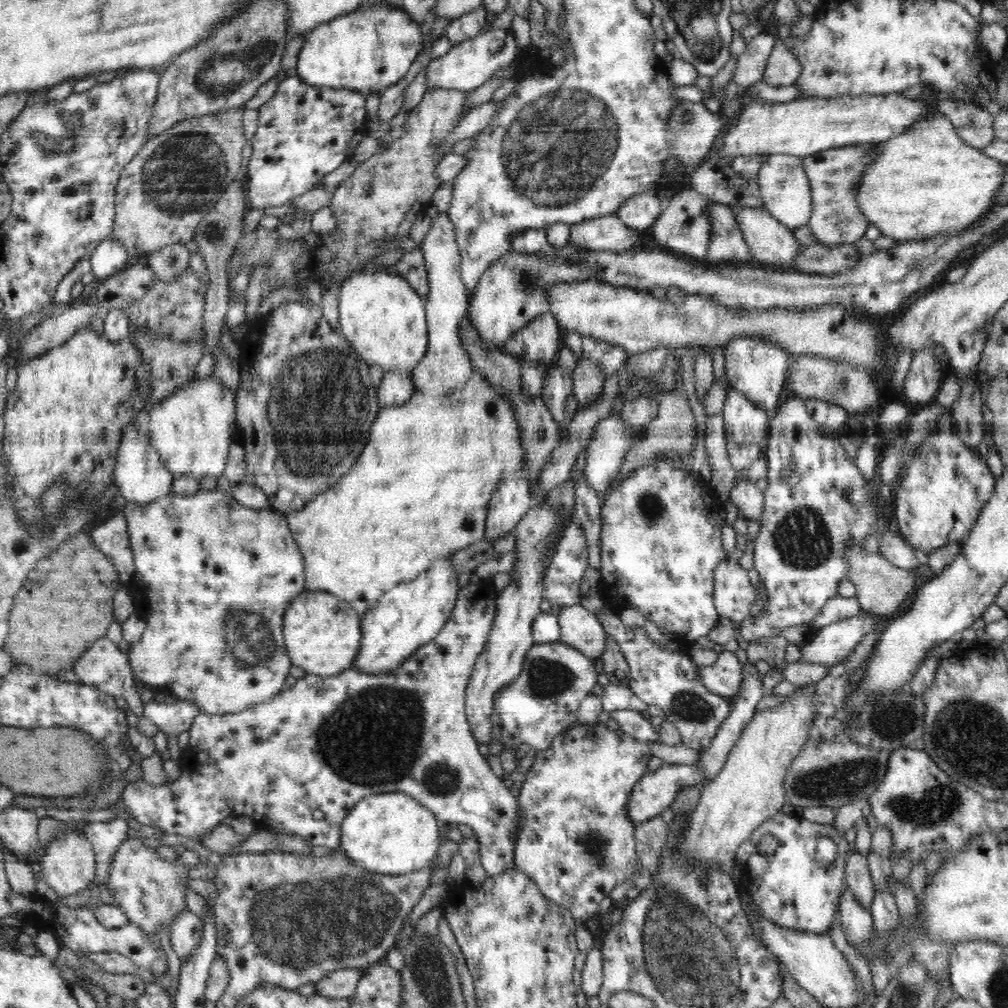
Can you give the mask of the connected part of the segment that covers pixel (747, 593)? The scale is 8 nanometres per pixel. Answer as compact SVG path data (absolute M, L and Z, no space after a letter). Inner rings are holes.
M726 558L718 562L712 573L716 611L720 616L741 624L745 618L750 617L750 608L758 598L758 589L752 585L748 570L740 563Z

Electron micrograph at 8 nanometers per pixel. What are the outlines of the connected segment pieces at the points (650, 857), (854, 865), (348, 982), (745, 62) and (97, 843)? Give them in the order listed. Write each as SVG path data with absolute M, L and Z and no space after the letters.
M661 816L649 818L635 826L636 852L643 872L652 874L659 867L668 829L668 823Z
M853 846L850 854L845 858L844 884L852 890L854 897L859 900L863 908L872 908L875 884L871 879L871 872L866 857L855 851Z
M360 969L333 970L315 984L315 992L335 999L351 997L355 993L362 975Z
M758 33L746 45L744 52L737 58L735 82L742 92L747 96L746 86L763 81L763 70L766 66L766 59L771 54L777 39L771 33Z
M114 819L110 822L89 822L83 824L83 835L92 843L96 852L95 864L95 886L104 883L104 878L108 876L110 862L118 850L118 846L126 840L128 832L126 819Z

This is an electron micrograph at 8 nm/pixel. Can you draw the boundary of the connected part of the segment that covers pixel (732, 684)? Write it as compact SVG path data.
M734 651L722 652L713 666L696 665L696 677L713 694L732 700L742 688L743 665Z

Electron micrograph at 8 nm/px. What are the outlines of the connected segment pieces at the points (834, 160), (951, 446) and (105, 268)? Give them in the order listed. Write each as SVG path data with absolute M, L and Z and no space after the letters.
M851 144L822 150L818 154L804 156L802 160L804 173L808 176L811 187L813 212L809 219L809 228L816 243L832 246L856 242L864 238L869 221L861 214L859 202L856 201L857 187L865 171L877 158L875 144Z
M957 426L946 428L946 432L943 433L932 434L922 441L912 455L911 461L905 468L904 478L901 478L893 502L895 529L910 546L927 553L948 543L962 542L971 532L972 525L977 521L980 511L992 494L995 480L986 461L981 459L978 452L968 448L959 437Z
M110 238L100 242L89 259L96 280L112 276L132 261L125 246Z

